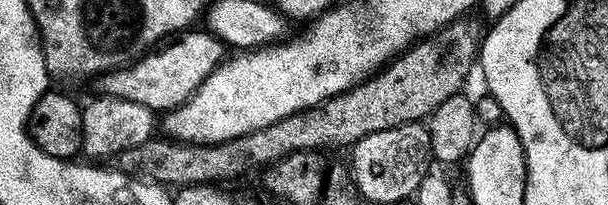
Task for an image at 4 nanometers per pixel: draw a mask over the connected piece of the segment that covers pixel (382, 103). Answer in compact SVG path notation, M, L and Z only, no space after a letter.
M461 18L447 24L445 28L430 36L423 37L419 42L411 45L407 50L395 57L383 70L377 71L371 78L359 83L347 92L340 92L330 100L314 108L305 108L294 116L287 116L274 122L268 128L254 130L245 136L227 140L224 144L186 144L171 138L153 138L147 140L140 148L122 150L114 158L114 164L121 172L139 174L143 179L153 184L171 186L173 189L191 188L194 184L215 185L216 180L232 180L251 168L273 164L283 156L295 152L316 152L320 148L344 148L357 144L366 134L374 134L378 130L390 130L394 126L414 124L427 121L430 115L446 98L457 95L464 84L464 79L472 72L472 64L477 63L482 32L479 32L468 18Z

